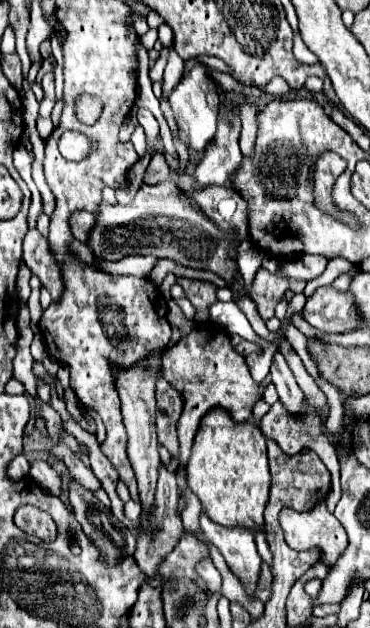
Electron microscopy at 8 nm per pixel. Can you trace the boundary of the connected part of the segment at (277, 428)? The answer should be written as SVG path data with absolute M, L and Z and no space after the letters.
M304 398L304 406L302 406L302 408L304 408L302 414L288 414L288 410L284 410L284 404L278 400L278 402L270 408L270 412L262 418L260 430L262 430L268 438L276 440L278 446L280 446L286 454L298 454L300 450L314 450L314 452L322 458L322 462L328 466L328 470L331 474L331 488L325 503L328 510L333 513L342 496L339 461L336 452L334 452L334 448L330 446L328 438L326 438L324 432L322 432L322 428L324 428L322 416L310 406L310 402L308 402L306 398Z

